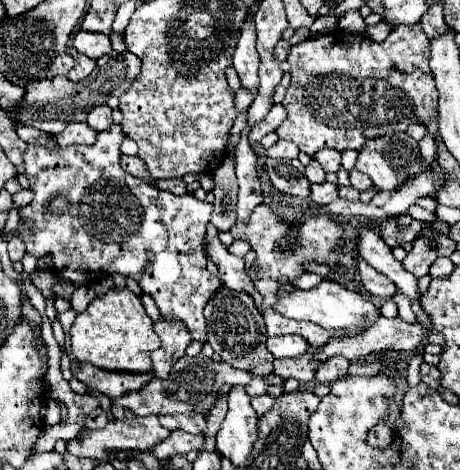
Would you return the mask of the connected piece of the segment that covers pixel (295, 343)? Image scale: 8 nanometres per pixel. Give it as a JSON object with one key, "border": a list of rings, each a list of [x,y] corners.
{"border":[[[284,335],[284,337],[268,337],[266,341],[268,351],[276,357],[298,357],[308,349],[308,343],[298,335]]]}

